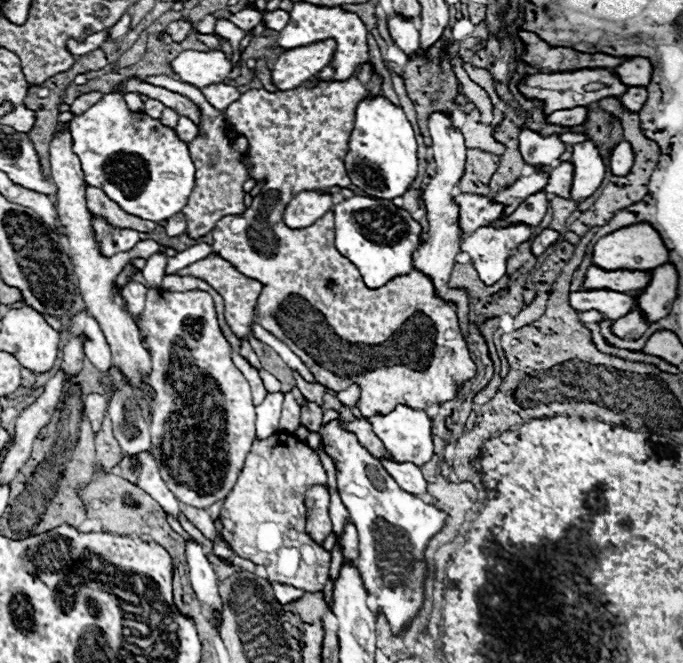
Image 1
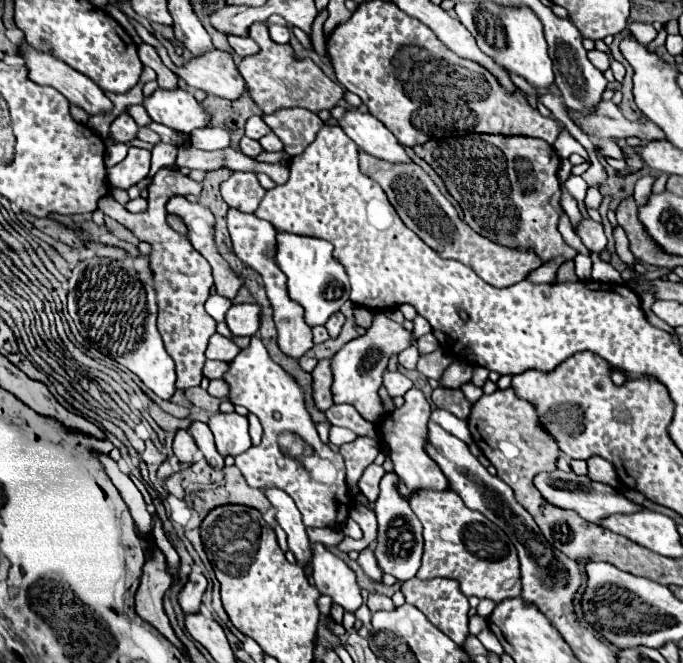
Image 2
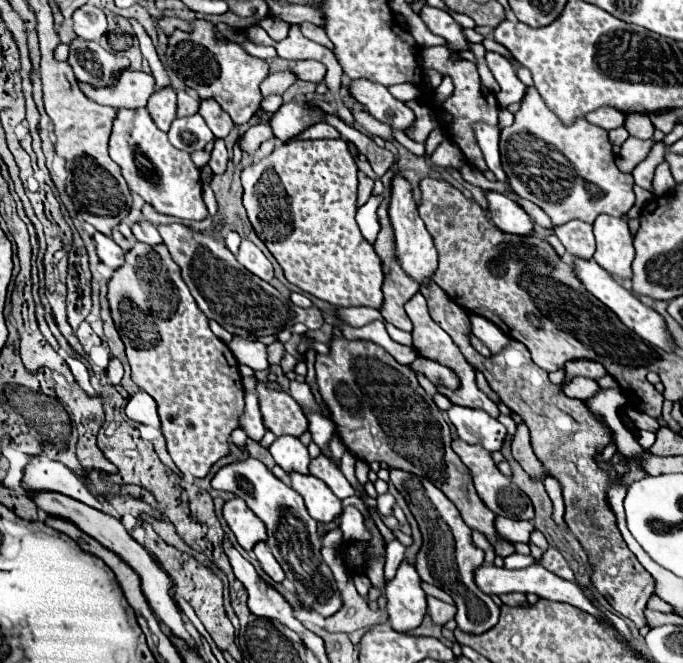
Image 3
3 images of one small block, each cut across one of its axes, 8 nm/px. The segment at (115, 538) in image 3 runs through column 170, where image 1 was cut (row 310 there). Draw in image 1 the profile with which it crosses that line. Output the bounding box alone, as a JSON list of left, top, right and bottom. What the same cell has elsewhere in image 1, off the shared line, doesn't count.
[570,290,638,320]

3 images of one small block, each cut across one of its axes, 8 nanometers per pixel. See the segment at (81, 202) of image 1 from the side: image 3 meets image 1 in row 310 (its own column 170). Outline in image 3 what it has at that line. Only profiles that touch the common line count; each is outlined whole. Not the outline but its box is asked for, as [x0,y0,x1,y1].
[146,88,176,132]

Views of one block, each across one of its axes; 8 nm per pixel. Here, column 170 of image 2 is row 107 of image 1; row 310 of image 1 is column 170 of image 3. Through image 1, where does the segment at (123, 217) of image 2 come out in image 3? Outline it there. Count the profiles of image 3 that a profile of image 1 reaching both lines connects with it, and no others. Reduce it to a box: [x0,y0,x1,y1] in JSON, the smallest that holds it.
[108,244,244,478]

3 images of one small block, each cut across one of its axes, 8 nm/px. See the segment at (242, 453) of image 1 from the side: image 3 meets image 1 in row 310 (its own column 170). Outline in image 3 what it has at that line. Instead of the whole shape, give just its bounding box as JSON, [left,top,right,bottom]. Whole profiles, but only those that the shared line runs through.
[110,108,208,220]

